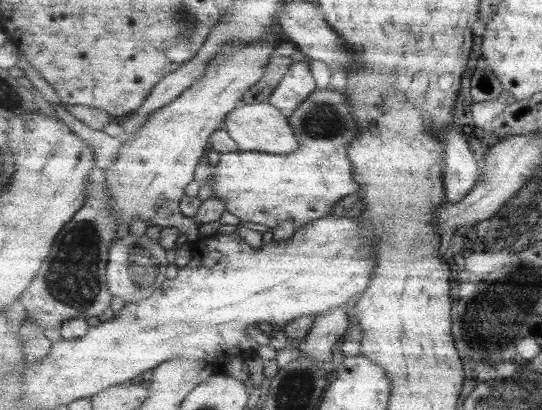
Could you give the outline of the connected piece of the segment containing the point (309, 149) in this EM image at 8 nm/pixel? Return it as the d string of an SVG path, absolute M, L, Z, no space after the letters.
M333 87L318 89L290 116L300 147L286 156L241 150L223 154L221 165L213 171L213 198L225 200L227 211L241 220L264 224L272 230L283 226L287 220L294 221L297 230L301 230L315 220L331 216L337 205L363 188L355 180L355 162L349 158L349 146L361 134L361 124L353 110L354 106L345 92L339 92Z

